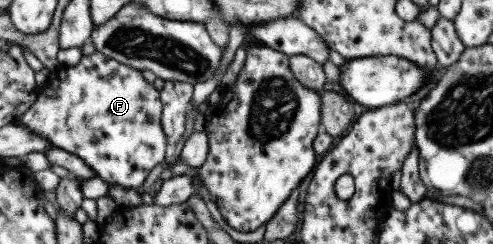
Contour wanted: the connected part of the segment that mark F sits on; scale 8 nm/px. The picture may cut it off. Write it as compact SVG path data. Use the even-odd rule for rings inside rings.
M95 52L83 56L76 66L57 66L47 86L41 88L39 96L21 116L17 126L23 126L29 132L49 140L53 147L83 159L96 172L96 176L108 184L137 189L142 186L149 172L164 161L167 152L167 138L161 126L161 115L160 90L145 80L141 71Z

